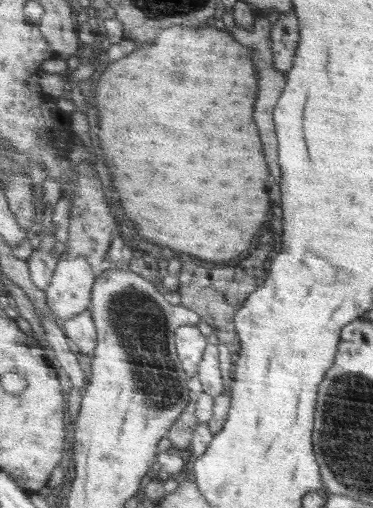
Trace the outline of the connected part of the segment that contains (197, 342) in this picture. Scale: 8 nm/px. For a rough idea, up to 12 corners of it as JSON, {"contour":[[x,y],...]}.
{"contour":[[196,325],[177,330],[177,348],[185,374],[192,378],[208,346]]}

